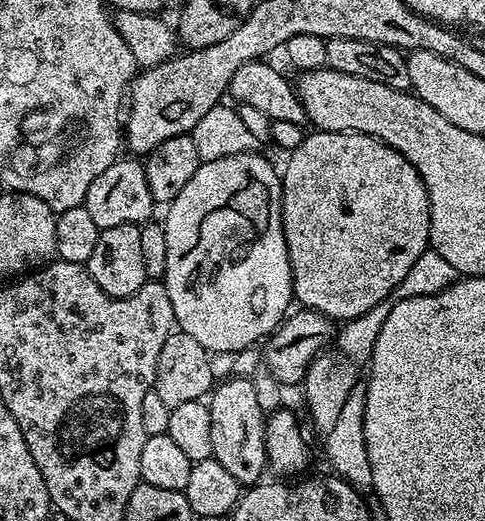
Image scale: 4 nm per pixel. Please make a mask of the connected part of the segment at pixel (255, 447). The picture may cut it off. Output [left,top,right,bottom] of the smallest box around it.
[208,378,267,488]

